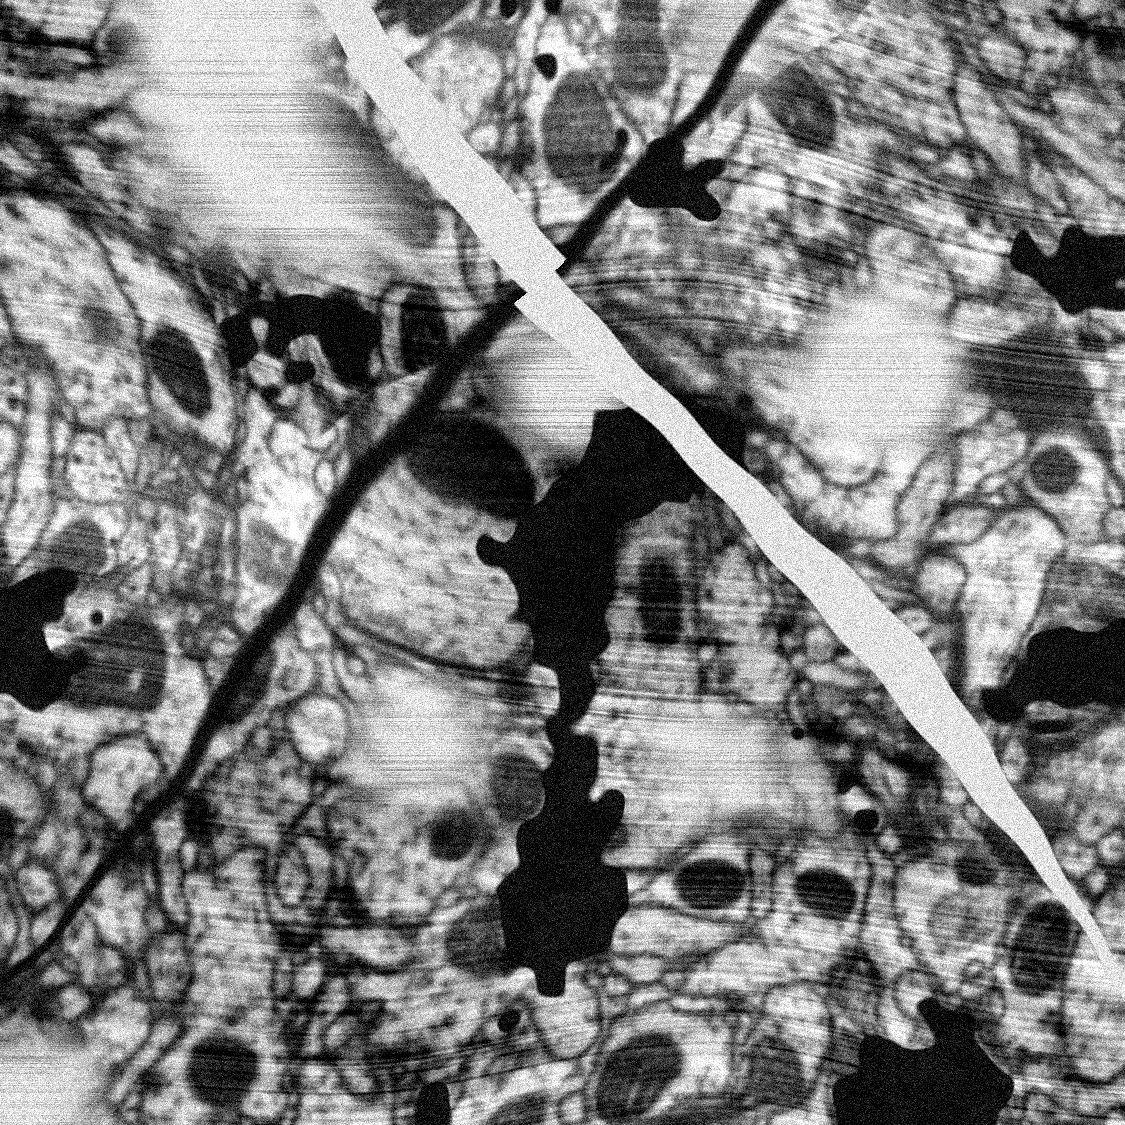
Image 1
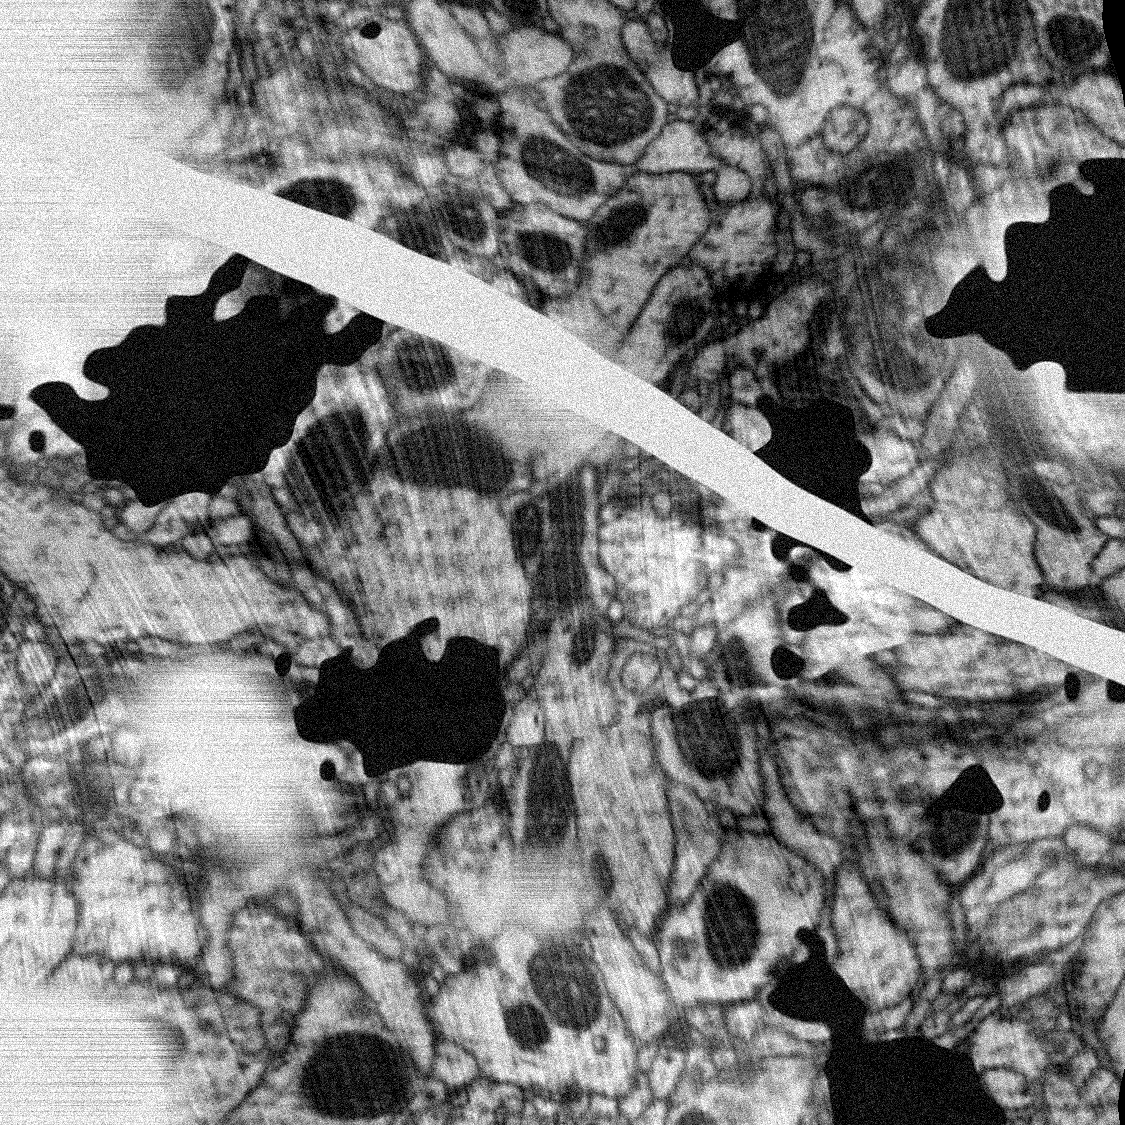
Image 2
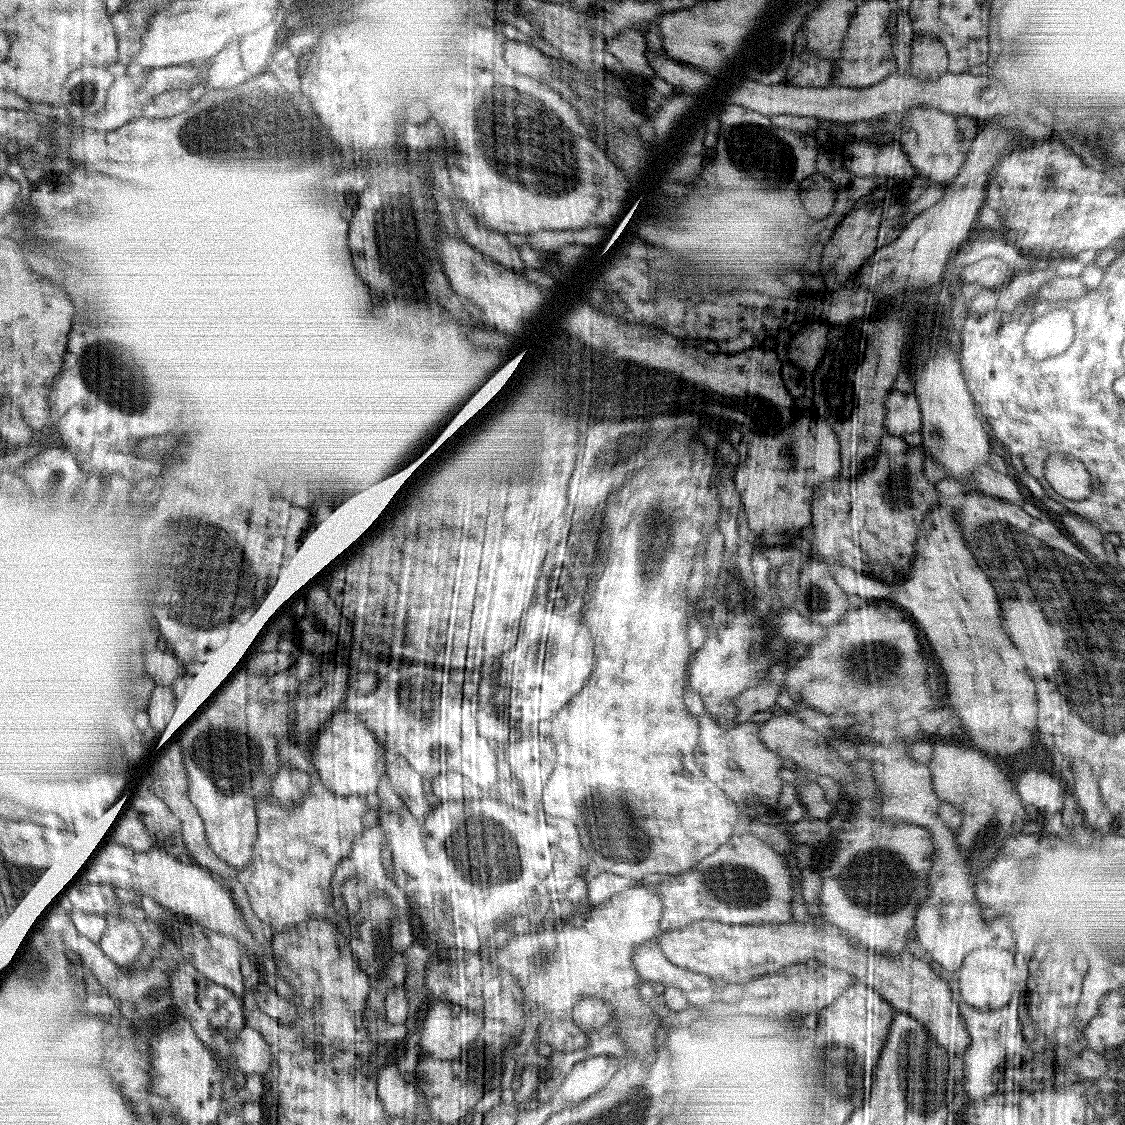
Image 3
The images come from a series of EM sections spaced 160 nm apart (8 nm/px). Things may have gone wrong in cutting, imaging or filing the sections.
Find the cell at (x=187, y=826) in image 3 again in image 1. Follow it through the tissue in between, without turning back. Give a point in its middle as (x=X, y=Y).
(x=169, y=818)

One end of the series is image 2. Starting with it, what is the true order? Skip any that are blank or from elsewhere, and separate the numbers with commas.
2, 1, 3

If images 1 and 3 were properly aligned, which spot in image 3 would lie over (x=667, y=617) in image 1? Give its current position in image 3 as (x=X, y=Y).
(x=651, y=602)

